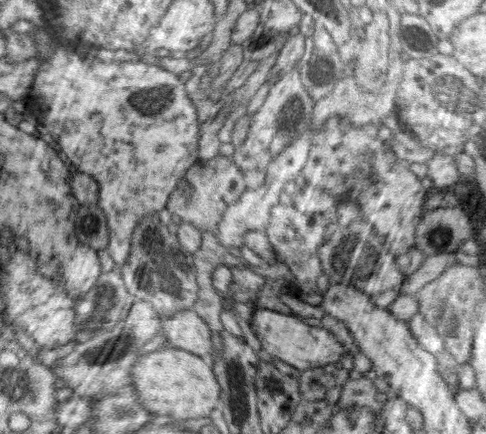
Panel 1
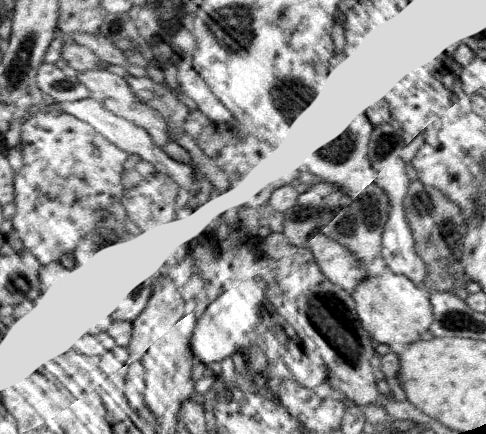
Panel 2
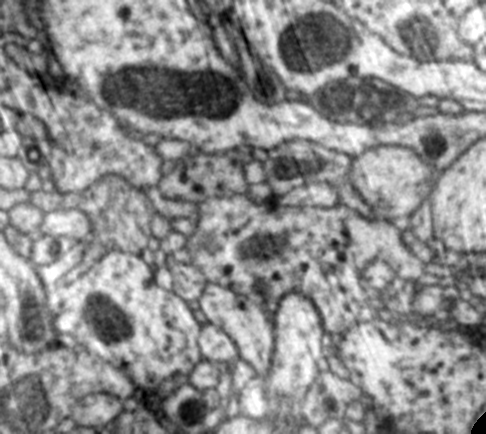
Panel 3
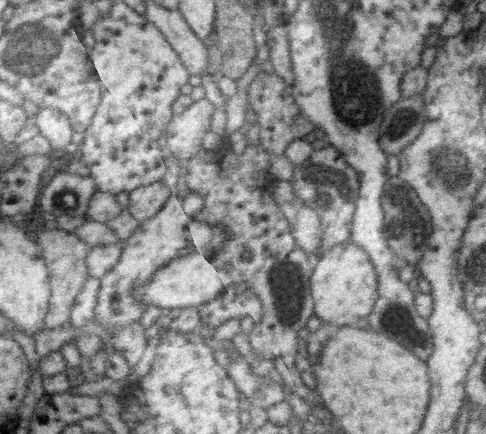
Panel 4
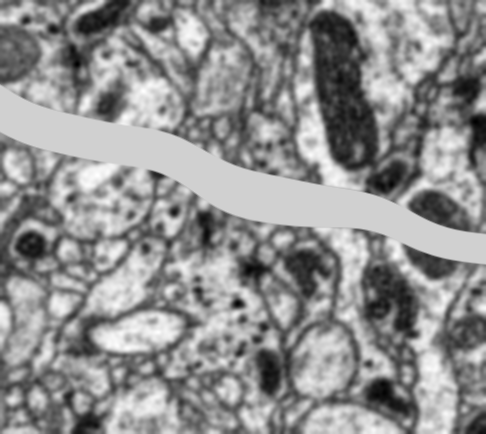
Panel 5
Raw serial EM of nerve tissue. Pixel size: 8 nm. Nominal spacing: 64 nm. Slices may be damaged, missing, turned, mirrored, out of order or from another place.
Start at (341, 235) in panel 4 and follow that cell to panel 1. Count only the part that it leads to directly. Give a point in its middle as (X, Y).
(157, 271)

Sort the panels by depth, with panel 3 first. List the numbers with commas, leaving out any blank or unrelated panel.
3, 5, 4, 2, 1

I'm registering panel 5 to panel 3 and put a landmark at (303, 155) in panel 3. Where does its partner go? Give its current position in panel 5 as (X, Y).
(316, 273)

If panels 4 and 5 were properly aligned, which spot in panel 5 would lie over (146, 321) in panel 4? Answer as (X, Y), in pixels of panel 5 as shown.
(111, 363)

